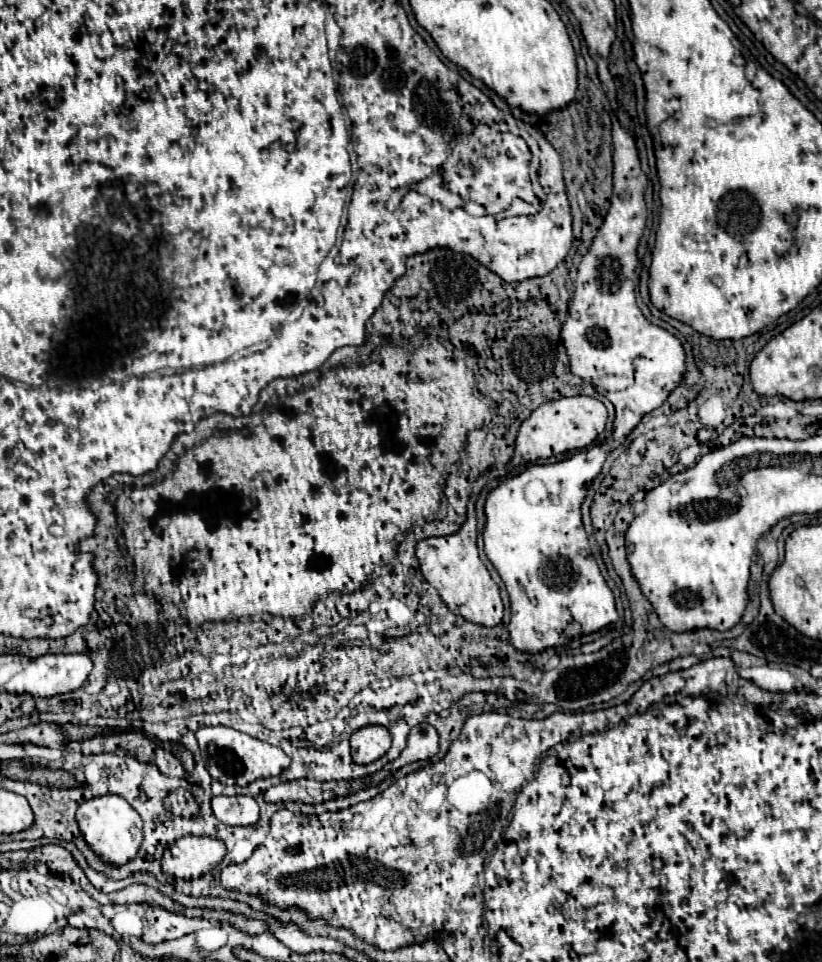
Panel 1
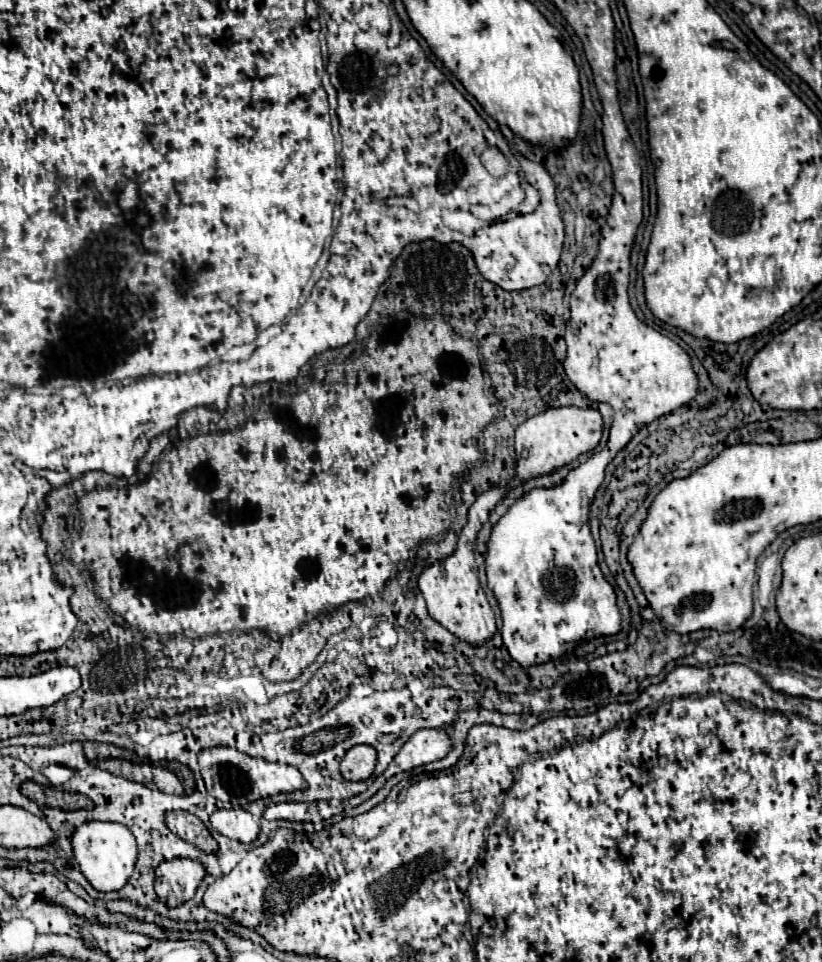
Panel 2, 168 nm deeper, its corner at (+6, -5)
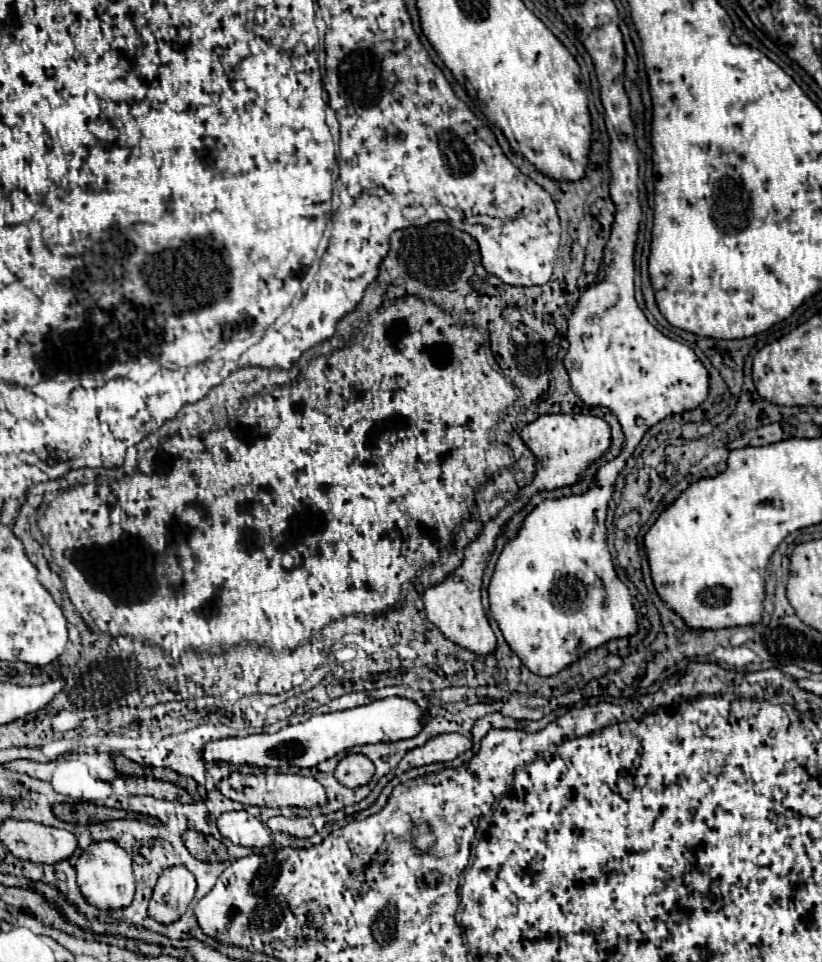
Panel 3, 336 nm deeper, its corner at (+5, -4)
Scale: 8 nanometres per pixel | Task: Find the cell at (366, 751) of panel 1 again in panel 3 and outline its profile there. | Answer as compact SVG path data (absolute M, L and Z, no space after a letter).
M348 753L338 765L336 765L336 771L334 771L336 779L354 789L354 787L362 787L366 785L372 775L374 775L374 765L372 761L366 757L366 755L360 755L360 753Z

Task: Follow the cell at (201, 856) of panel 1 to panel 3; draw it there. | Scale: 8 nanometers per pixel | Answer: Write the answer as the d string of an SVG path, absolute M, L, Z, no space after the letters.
M186 867L166 869L154 887L154 895L148 905L148 915L164 925L178 921L186 913L194 891L196 879Z

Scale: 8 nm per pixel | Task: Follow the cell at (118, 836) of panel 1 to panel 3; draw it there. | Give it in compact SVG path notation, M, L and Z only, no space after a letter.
M112 841L92 843L78 859L78 885L84 899L98 909L124 909L134 899L134 875L130 855Z

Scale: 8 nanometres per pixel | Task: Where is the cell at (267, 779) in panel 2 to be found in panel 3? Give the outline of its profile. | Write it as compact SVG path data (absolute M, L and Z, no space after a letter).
M268 771L260 775L242 775L232 773L226 781L220 783L220 791L242 805L258 805L258 807L300 807L300 809L314 809L326 805L326 791L314 777L304 775L288 775L278 771Z

